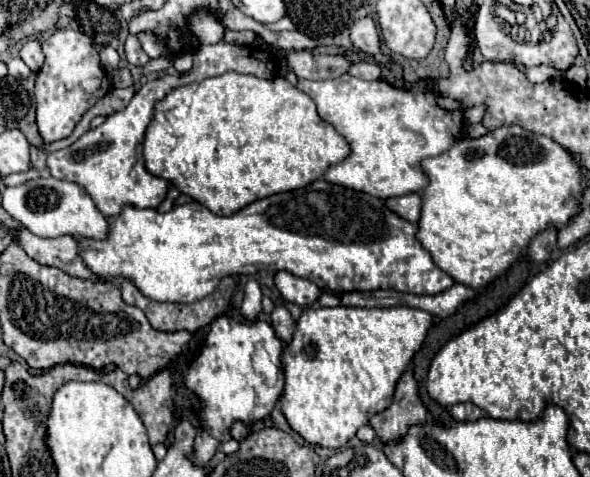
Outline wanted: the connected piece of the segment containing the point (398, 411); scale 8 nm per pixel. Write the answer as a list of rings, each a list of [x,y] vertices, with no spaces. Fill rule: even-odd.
[[[406,370],[396,384],[390,408],[386,408],[382,414],[374,414],[370,418],[370,426],[376,430],[382,442],[396,442],[396,438],[400,438],[400,434],[404,434],[412,422],[426,422],[426,418],[428,410],[418,396],[418,384],[412,370]]]

